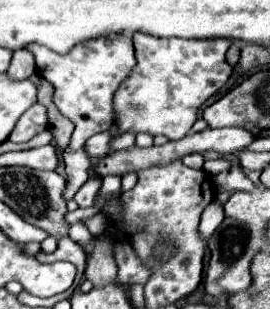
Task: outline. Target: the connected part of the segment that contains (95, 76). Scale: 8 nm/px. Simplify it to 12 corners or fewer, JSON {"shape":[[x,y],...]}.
{"shape":[[127,35],[61,55],[27,45],[75,125],[63,153],[71,201],[89,179],[85,141],[113,127],[113,93],[135,65]]}

